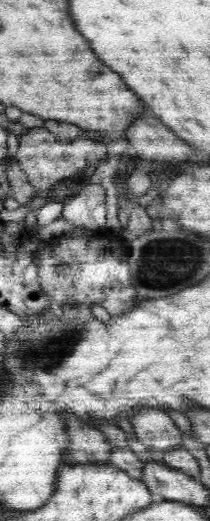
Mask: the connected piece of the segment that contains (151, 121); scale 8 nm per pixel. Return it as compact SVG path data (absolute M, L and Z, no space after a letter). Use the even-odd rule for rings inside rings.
M148 115L140 117L128 129L126 139L137 150L136 155L142 159L176 164L180 161L188 161L190 155L194 155L192 145L174 137L166 125L162 125L156 117L148 117Z

